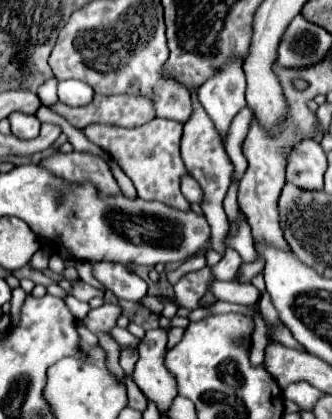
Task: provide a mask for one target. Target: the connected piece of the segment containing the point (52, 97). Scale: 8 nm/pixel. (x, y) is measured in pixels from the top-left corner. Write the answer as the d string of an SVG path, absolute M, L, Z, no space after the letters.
M51 78L43 88L39 88L39 94L37 96L41 98L41 102L45 106L55 106L59 102L59 98L57 98L57 80Z

